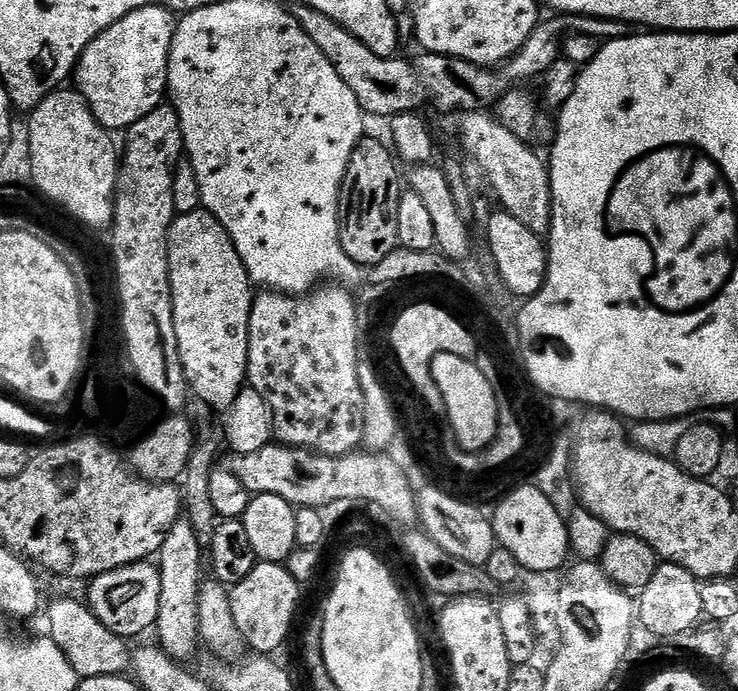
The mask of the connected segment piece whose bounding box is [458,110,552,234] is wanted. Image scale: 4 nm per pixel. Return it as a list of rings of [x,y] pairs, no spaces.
[[[468,110],[463,115],[464,120],[462,116],[459,121],[458,140],[464,143],[473,162],[484,171],[489,186],[500,199],[499,207],[518,218],[531,232],[547,233],[552,224],[552,187],[545,157],[540,157],[529,141],[511,132],[491,111]]]

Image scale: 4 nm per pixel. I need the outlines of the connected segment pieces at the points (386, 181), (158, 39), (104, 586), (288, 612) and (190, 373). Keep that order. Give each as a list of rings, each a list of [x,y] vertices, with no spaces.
[[[372,134],[365,135],[363,140],[356,143],[340,191],[340,241],[344,253],[361,266],[381,262],[399,245],[398,208],[402,193],[402,172],[400,176],[396,169],[397,157],[393,149],[385,144],[375,140]]]
[[[157,2],[126,14],[126,18],[114,22],[114,26],[98,34],[98,38],[94,38],[90,46],[86,46],[86,50],[80,56],[79,64],[76,65],[74,80],[77,80],[75,83],[78,85],[78,90],[87,98],[96,120],[103,128],[127,130],[134,122],[146,118],[150,110],[159,108],[165,103],[168,92],[168,59],[177,23],[177,13],[170,8],[162,7]]]
[[[139,560],[137,564],[127,564],[118,570],[98,574],[87,581],[88,596],[86,603],[92,613],[114,634],[125,638],[140,636],[144,631],[155,629],[158,618],[158,602],[162,602],[162,578],[160,569],[148,560]]]
[[[257,563],[256,568],[250,570],[246,578],[242,578],[242,582],[231,585],[230,607],[233,610],[234,620],[247,647],[253,653],[272,654],[275,653],[275,648],[283,646],[284,639],[292,628],[292,619],[296,616],[296,603],[300,600],[300,590],[302,590],[301,585],[296,582],[283,563]]]
[[[199,210],[192,213],[182,213],[177,215],[170,226],[168,235],[168,261],[170,262],[170,286],[172,287],[172,313],[174,314],[174,334],[178,338],[178,354],[182,358],[182,370],[186,374],[186,382],[191,395],[196,396],[208,408],[213,408],[219,414],[227,413],[228,407],[238,398],[238,394],[246,387],[248,378],[248,331],[250,330],[250,310],[254,299],[254,285],[252,279],[248,277],[246,266],[230,238],[230,234],[218,222],[218,218],[207,210]]]

